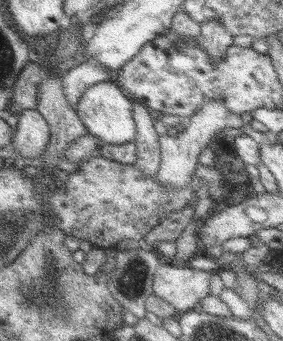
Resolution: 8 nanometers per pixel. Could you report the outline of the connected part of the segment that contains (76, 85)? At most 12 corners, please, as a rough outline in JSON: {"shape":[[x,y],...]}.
{"shape":[[81,57],[60,78],[63,98],[75,110],[88,86],[112,79],[113,73]]}

